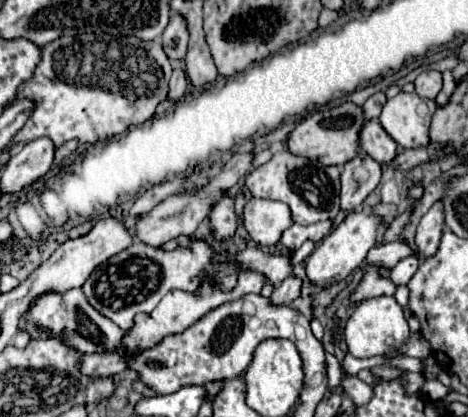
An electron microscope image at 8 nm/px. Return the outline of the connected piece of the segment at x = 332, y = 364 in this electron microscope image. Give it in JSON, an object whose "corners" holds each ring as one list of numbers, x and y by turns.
{"corners":[[326,354,326,364,328,364,328,388,336,388,340,384,340,362,332,356]]}

